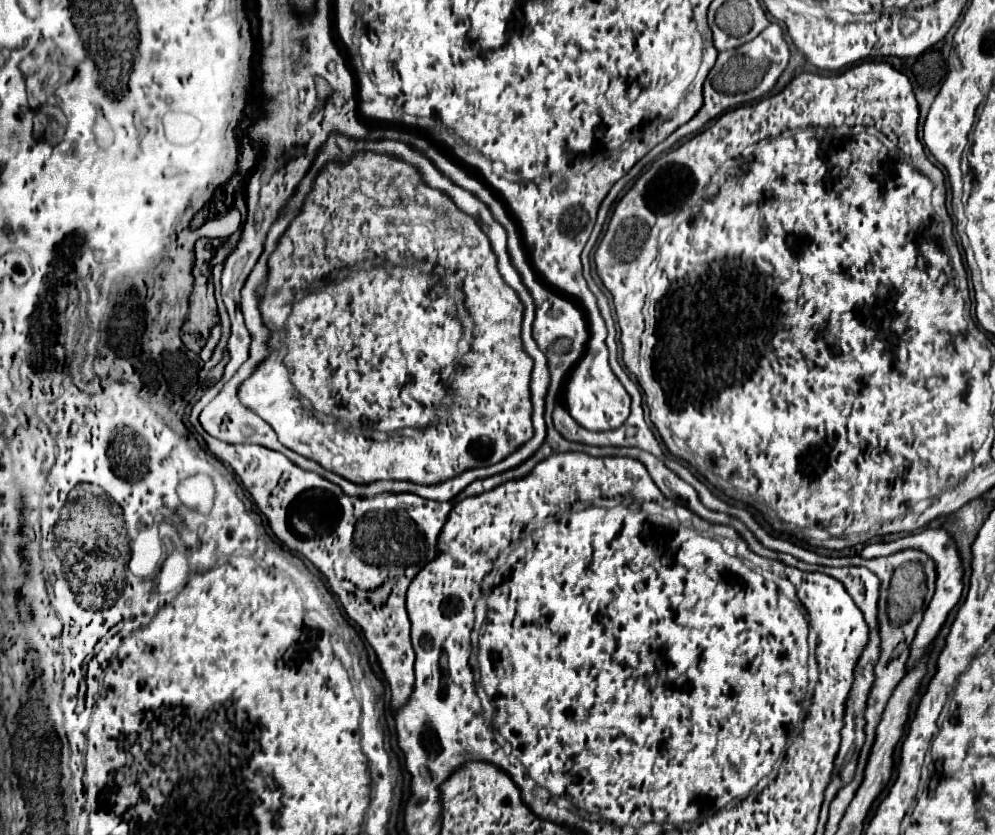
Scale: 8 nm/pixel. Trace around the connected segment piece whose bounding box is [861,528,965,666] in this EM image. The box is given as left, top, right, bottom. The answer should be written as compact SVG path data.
M923 528L919 532L913 532L913 534L907 534L903 538L897 538L897 540L891 540L891 542L871 542L863 548L861 556L863 558L877 558L877 556L885 556L885 554L893 554L897 550L907 550L907 548L919 548L919 550L925 550L933 560L935 560L935 566L937 566L937 582L935 582L935 596L933 596L933 602L929 604L929 608L925 610L925 616L923 616L923 622L917 630L917 638L913 640L913 646L911 646L911 656L909 656L909 662L907 666L913 666L915 664L915 658L921 658L923 652L925 652L925 646L937 636L939 628L943 626L943 622L947 620L947 614L955 608L955 604L959 602L961 598L961 592L963 592L963 560L959 556L959 548L957 548L957 542L953 540L953 536L949 536L949 532L945 528Z

